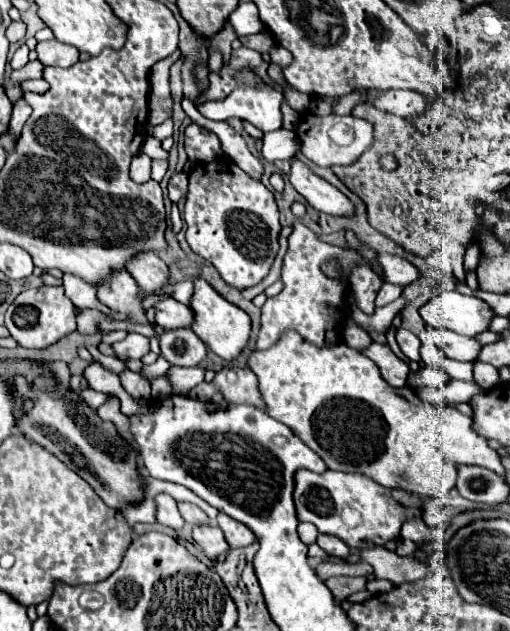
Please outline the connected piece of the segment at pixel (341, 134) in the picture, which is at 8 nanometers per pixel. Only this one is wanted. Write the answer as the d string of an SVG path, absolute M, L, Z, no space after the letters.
M306 112L306 114L300 114L296 134L300 138L302 154L318 166L352 164L374 142L374 126L364 118L356 118L356 116L336 116L336 114L318 116L318 114Z

